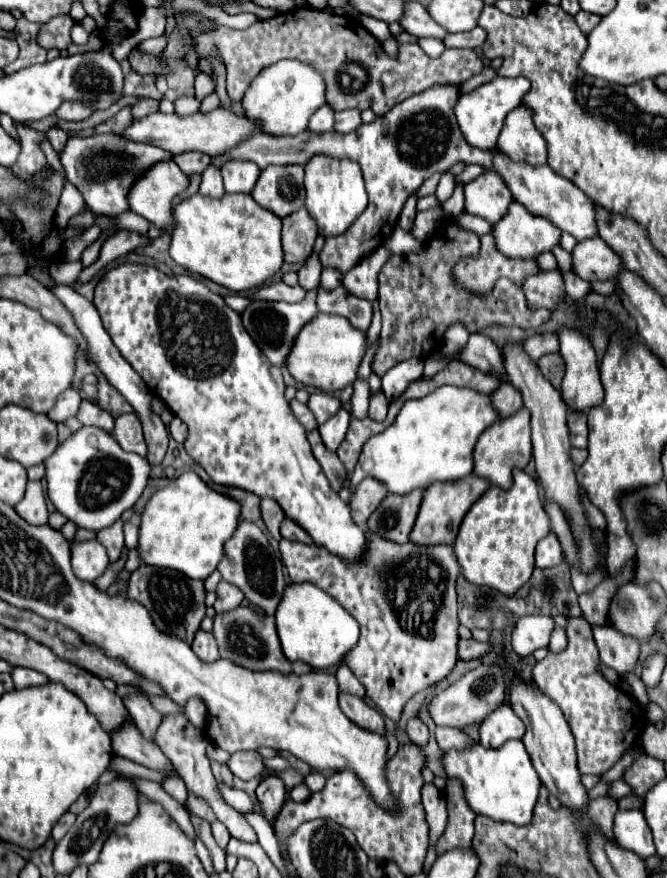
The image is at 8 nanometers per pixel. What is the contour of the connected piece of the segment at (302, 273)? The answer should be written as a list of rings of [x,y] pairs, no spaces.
[[[312,253],[308,259],[306,259],[306,263],[300,267],[300,271],[298,271],[298,281],[300,281],[300,285],[304,287],[304,289],[314,289],[314,287],[318,287],[318,283],[320,283],[320,271],[322,271],[322,263],[320,263],[320,257],[318,257],[318,253]]]

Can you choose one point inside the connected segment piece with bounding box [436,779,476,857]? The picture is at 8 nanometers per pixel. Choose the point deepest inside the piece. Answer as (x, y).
(458, 834)

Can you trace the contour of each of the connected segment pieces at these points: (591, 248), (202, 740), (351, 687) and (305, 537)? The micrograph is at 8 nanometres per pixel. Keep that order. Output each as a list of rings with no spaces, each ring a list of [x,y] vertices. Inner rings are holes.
[[[602,237],[580,241],[572,251],[572,263],[574,273],[586,281],[608,281],[624,269],[620,255]]]
[[[166,715],[166,717],[162,719],[162,723],[160,723],[160,729],[156,731],[156,745],[158,745],[158,747],[162,749],[162,753],[172,761],[174,769],[176,769],[178,775],[184,779],[188,791],[194,793],[194,795],[198,795],[198,797],[202,797],[202,799],[212,807],[212,811],[216,813],[218,821],[222,821],[222,823],[228,827],[228,831],[230,831],[232,837],[242,839],[242,841],[254,841],[254,839],[256,839],[254,829],[246,823],[246,819],[244,819],[234,807],[230,807],[230,805],[222,799],[222,795],[220,795],[220,791],[218,791],[218,783],[216,783],[216,779],[214,779],[212,771],[210,771],[210,761],[208,761],[208,757],[206,757],[208,737],[204,735],[202,729],[192,727],[184,715]]]
[[[340,665],[340,667],[338,667],[336,679],[338,679],[338,687],[340,687],[340,691],[346,691],[348,695],[364,697],[364,687],[362,687],[362,683],[354,677],[354,673],[352,673],[346,665]]]
[[[288,517],[282,521],[280,533],[282,533],[284,539],[290,539],[290,541],[298,541],[298,543],[306,543],[306,545],[312,545],[312,543],[314,543],[312,537],[310,537],[300,525],[296,525],[296,523],[294,523],[292,519],[288,519]]]

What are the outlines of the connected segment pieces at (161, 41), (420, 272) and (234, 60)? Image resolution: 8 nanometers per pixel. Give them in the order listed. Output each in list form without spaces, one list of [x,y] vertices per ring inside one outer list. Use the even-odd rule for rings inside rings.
[[[156,37],[156,39],[146,39],[146,41],[140,41],[136,45],[140,51],[144,53],[162,53],[162,49],[166,47],[166,37]]]
[[[448,219],[426,243],[420,253],[392,255],[378,273],[378,301],[382,311],[380,349],[374,357],[372,371],[380,377],[404,359],[428,357],[442,347],[444,331],[454,323],[464,323],[472,331],[482,331],[494,323],[516,325],[522,329],[538,329],[550,321],[548,309],[530,311],[520,287],[500,279],[488,297],[472,297],[454,285],[452,267],[462,255],[476,255],[480,239],[476,233],[462,229]]]
[[[294,9],[280,13],[272,19],[262,19],[244,31],[220,27],[196,37],[196,51],[200,57],[210,59],[214,51],[224,59],[228,77],[226,91],[232,101],[240,101],[260,69],[280,59],[300,59],[316,65],[324,73],[328,85],[328,105],[334,111],[344,109],[374,109],[384,115],[396,103],[420,93],[432,85],[460,85],[462,81],[478,75],[484,67],[482,57],[474,49],[446,49],[442,57],[428,57],[420,45],[400,45],[398,59],[384,53],[380,43],[348,15],[336,15],[318,9]]]

